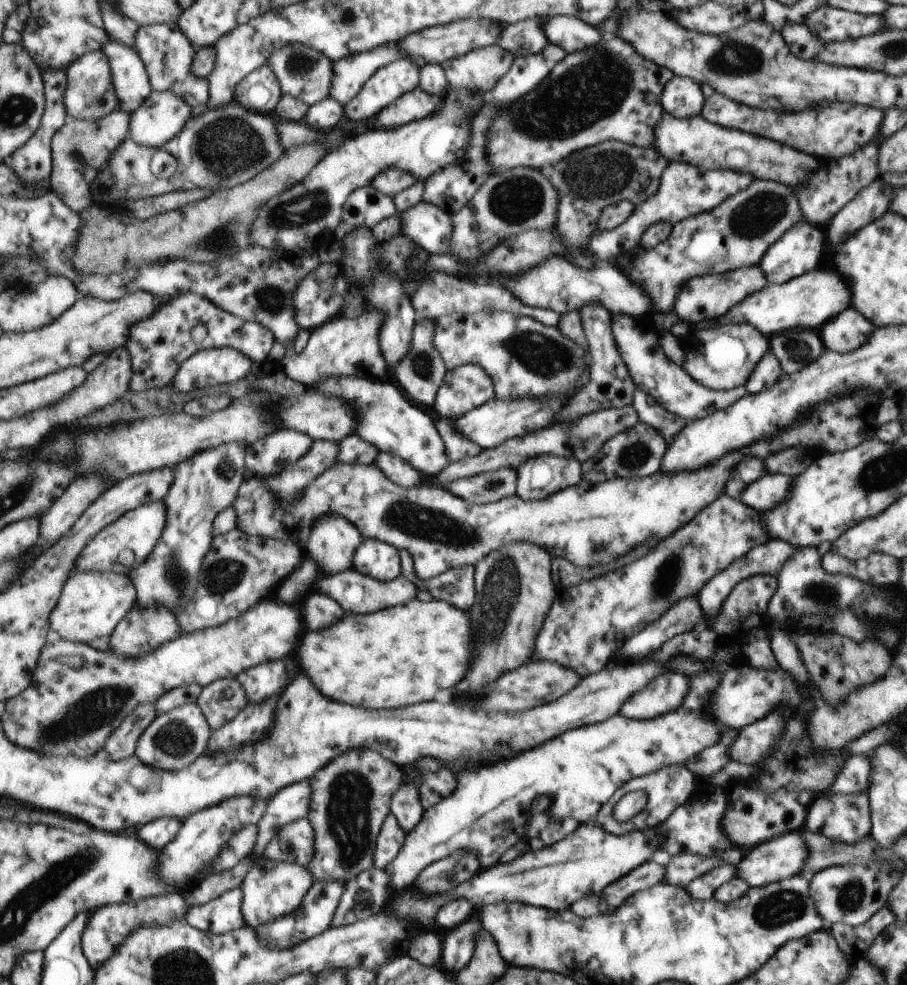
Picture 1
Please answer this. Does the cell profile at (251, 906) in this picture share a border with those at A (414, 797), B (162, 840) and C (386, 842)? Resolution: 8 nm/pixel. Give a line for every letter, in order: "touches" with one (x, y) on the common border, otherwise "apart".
A: apart
B: apart
C: apart

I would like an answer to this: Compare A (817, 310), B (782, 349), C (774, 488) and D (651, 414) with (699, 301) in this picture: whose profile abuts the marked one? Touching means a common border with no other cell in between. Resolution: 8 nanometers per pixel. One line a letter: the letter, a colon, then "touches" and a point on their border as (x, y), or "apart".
A: touches (741, 301)
B: apart
C: apart
D: apart

